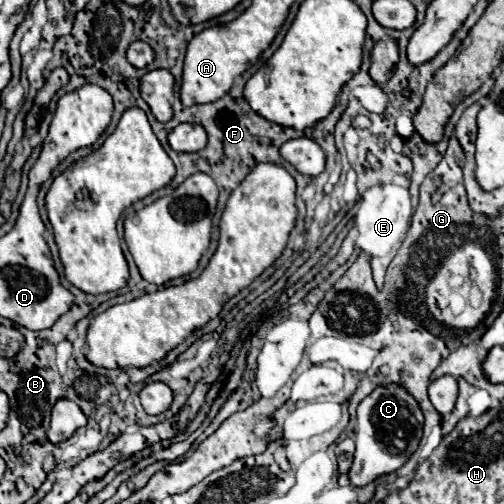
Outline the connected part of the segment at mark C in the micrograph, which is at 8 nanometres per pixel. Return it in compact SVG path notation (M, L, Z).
M400 385L376 387L368 397L364 397L356 409L356 451L354 463L348 471L350 485L364 487L378 477L400 469L408 461L406 453L414 453L418 449L422 423L424 415L416 399Z

